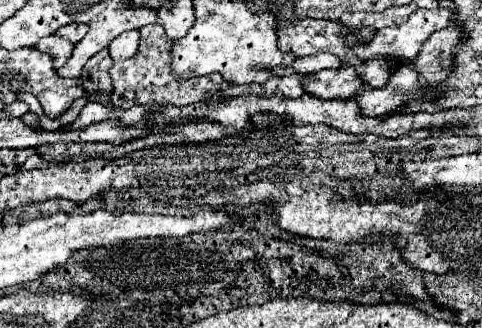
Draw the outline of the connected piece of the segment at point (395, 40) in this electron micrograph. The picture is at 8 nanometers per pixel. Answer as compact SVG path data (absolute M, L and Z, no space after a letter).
M416 9L408 21L400 27L388 27L384 31L378 31L370 41L360 41L360 37L346 33L344 39L348 41L348 45L352 47L352 51L356 53L358 59L374 59L374 57L400 57L400 59L414 59L422 47L422 43L428 39L428 35L432 35L438 29L444 29L450 25L450 9Z

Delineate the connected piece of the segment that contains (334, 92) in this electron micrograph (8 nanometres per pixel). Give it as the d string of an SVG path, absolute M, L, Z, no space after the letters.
M342 65L340 69L320 71L318 75L308 75L304 81L306 93L320 99L348 99L362 89L362 79L356 75L352 65Z

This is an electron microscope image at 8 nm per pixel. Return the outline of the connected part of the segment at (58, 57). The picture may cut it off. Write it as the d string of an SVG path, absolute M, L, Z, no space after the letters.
M52 35L52 37L46 37L42 39L38 45L36 45L40 51L52 55L54 59L54 69L60 69L72 55L72 49L74 45L66 39L66 37L60 37L60 35Z

